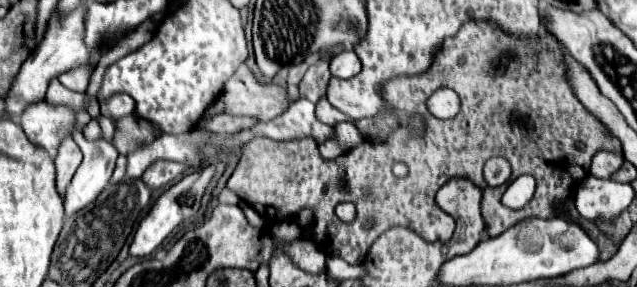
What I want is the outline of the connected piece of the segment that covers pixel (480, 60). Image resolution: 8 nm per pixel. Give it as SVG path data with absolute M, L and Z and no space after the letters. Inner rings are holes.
M469 21L461 27L461 31L445 39L441 51L437 53L431 69L423 75L415 77L397 77L389 83L383 83L381 87L383 99L387 99L389 109L399 117L399 129L389 135L385 143L371 143L363 141L361 145L353 147L349 155L337 157L335 161L323 161L317 149L317 143L313 139L295 139L295 141L273 141L267 137L255 137L241 149L241 159L233 171L233 175L227 181L227 187L235 191L243 201L247 201L263 219L271 221L283 221L287 217L295 217L301 209L311 209L315 213L313 217L313 243L319 251L327 255L339 255L351 265L357 265L365 259L371 243L387 231L389 227L403 225L417 231L425 241L441 241L447 243L453 235L455 221L445 211L437 209L435 193L437 189L449 181L451 177L467 177L477 187L483 189L483 215L485 215L485 229L489 237L497 237L509 227L529 219L529 217L541 217L549 219L555 215L555 205L559 201L565 201L569 197L569 189L575 187L585 179L589 173L591 159L597 149L609 149L619 151L621 143L601 127L601 123L579 103L575 97L571 85L565 79L565 65L561 61L561 51L557 45L557 39L549 33L541 33L535 39L531 37L511 37L505 35L499 27L485 21ZM497 59L509 61L505 65L503 73L493 71L493 65ZM439 87L451 87L461 97L461 111L453 119L437 119L433 117L425 101L427 97L439 89ZM413 115L421 115L425 119L425 131L423 135L413 135L409 131L409 119ZM489 157L503 157L511 163L511 181L517 179L523 173L529 173L537 181L537 189L533 199L523 209L509 209L501 203L501 195L505 193L509 183L499 185L497 189L491 189L485 185L483 179L483 165ZM395 163L405 163L409 167L409 175L399 179L393 175L391 167ZM329 185L337 185L333 191L325 191ZM351 201L357 207L357 217L351 223L343 223L335 215L335 205ZM371 221L371 227L365 227L365 223Z

